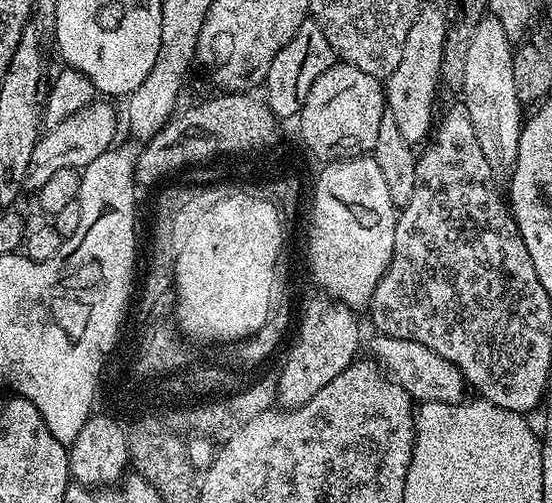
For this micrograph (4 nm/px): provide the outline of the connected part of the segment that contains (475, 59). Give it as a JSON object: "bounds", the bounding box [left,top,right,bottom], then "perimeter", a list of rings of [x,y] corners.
{"bounds":[459,16,522,176],"perimeter":[[[491,16],[481,18],[470,36],[466,68],[462,68],[462,84],[459,87],[464,93],[462,101],[466,112],[470,112],[470,124],[474,124],[474,132],[478,132],[482,156],[486,156],[486,164],[490,164],[493,174],[497,176],[507,175],[516,163],[522,125],[522,104],[514,88],[513,49],[513,39],[508,37],[499,20]]]}

